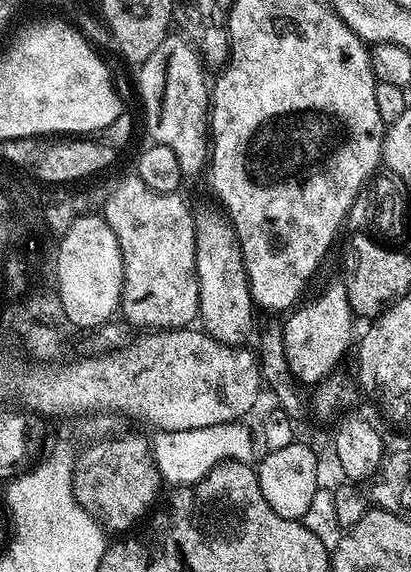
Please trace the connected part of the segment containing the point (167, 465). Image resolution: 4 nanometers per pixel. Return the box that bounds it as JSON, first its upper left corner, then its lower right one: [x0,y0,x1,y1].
[152,423,254,486]

